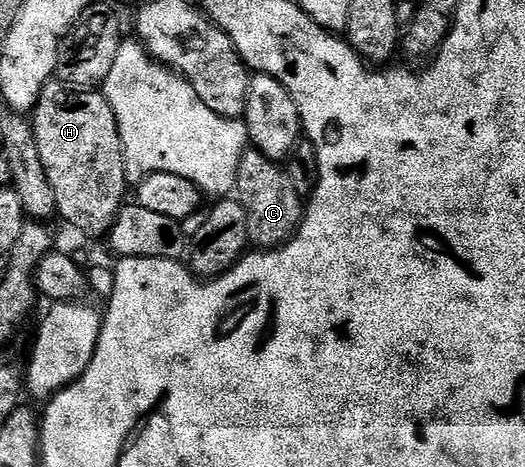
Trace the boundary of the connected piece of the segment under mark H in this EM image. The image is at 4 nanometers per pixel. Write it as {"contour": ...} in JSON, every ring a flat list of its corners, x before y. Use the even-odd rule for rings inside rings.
{"contour":[[50,83,42,91,40,102,36,104,30,120,32,129,36,133,36,138,38,139,38,155,42,155,42,167,46,167,46,179,50,179,50,187,54,187,57,214,59,214,61,218,64,216,74,228,81,229,84,233,107,234,108,230,112,228,113,223,116,222,116,216,120,214,121,209,123,209,126,204,126,198,124,198,124,196,126,196,127,193,129,196,130,185,128,189,128,176,130,176,130,170,124,159,124,148,122,147,122,139,118,131,116,116,110,107,110,103,104,98,103,92,66,91,65,86,59,83]]}

